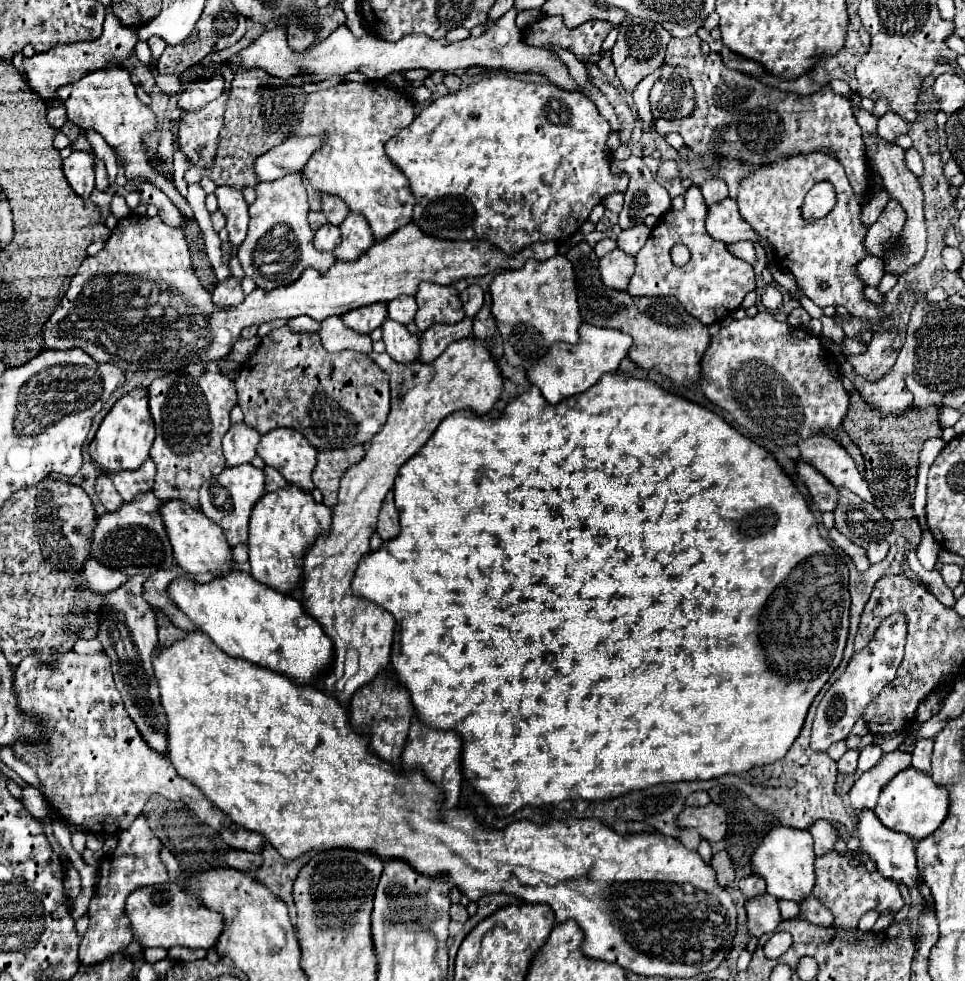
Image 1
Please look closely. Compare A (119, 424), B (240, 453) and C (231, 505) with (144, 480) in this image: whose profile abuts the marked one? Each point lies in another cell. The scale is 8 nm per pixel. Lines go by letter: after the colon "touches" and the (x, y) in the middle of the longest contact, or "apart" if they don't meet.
A: touches (131, 469)
B: apart
C: apart

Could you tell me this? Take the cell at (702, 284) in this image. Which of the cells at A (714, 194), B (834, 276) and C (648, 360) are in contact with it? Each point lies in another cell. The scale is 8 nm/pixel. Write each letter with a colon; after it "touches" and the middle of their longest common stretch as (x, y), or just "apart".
A: touches (702, 196)
B: apart
C: touches (676, 299)

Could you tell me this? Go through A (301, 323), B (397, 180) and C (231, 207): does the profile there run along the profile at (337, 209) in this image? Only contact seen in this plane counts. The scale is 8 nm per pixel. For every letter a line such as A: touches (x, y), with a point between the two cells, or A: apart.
A: apart
B: touches (339, 198)
C: apart

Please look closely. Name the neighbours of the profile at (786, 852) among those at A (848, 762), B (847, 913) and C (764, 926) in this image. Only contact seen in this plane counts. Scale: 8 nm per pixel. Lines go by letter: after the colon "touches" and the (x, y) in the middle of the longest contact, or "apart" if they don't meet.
A: apart
B: touches (814, 874)
C: touches (772, 894)

